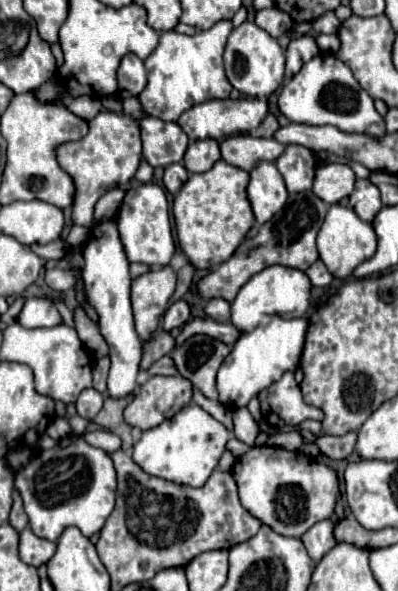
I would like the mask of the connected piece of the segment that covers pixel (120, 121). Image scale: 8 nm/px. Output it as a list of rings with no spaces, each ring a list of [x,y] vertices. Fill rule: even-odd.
[[[137,97],[125,99],[125,111],[113,113],[103,111],[95,119],[89,121],[89,133],[73,143],[63,143],[57,149],[57,161],[65,173],[71,175],[75,183],[75,201],[73,201],[73,225],[89,227],[93,219],[93,207],[101,195],[105,195],[109,189],[115,189],[119,185],[119,175],[123,183],[127,183],[141,161],[141,133],[139,125],[131,115],[143,115],[141,105]]]

